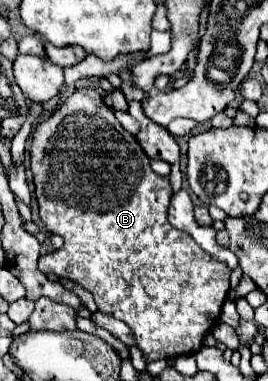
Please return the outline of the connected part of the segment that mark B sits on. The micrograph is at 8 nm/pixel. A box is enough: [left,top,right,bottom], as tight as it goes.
[29,88,231,362]

